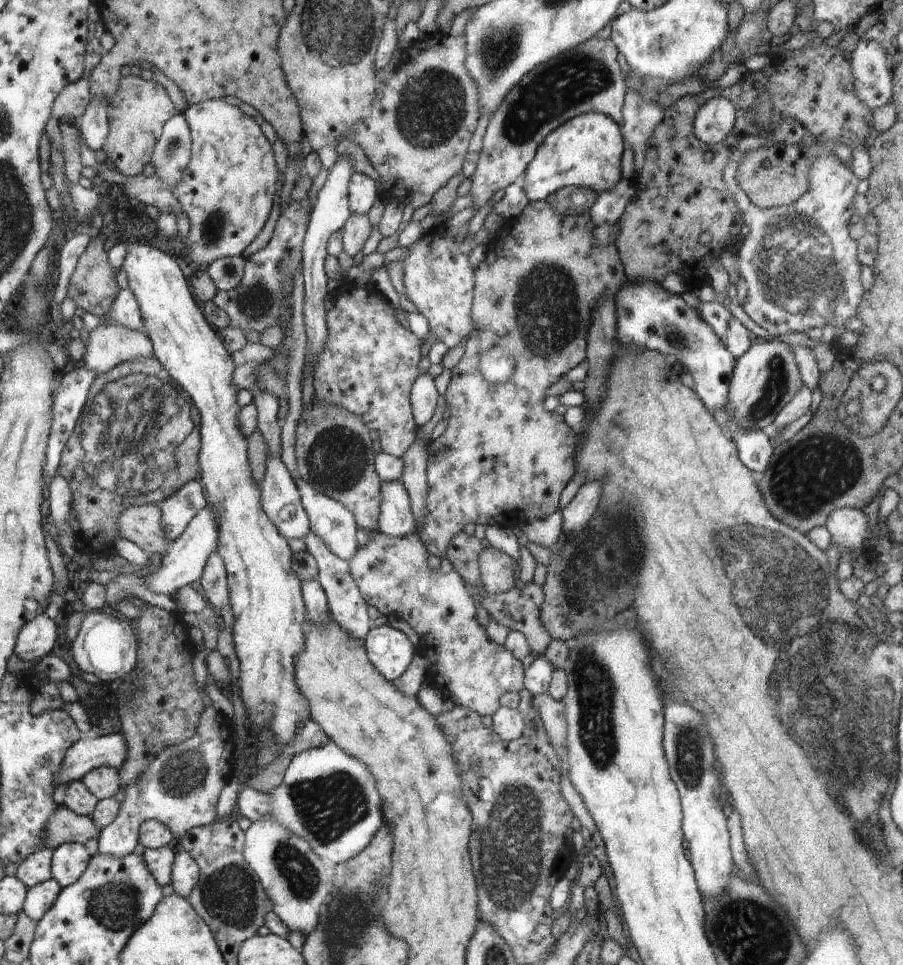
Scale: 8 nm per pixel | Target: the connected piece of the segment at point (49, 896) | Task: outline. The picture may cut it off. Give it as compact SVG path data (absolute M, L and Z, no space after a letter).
M54 879L27 887L22 911L28 915L28 918L38 922L46 914L46 911L55 904L61 890L61 886Z

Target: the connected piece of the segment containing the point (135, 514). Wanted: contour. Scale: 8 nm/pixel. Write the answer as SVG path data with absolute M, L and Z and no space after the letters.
M132 505L118 520L120 536L134 542L148 556L166 552L170 546L164 530L163 511L159 505Z

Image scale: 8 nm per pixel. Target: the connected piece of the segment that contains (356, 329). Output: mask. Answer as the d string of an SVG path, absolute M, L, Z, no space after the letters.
M347 280L340 290L342 294L339 295L330 293L335 299L334 307L325 313L327 335L313 368L314 397L325 403L336 403L362 417L368 428L378 432L382 452L400 459L415 442L418 428L413 412L410 412L410 388L421 374L418 372L418 360L422 342L415 332L408 332L400 326L394 308L382 298L380 292L372 292L366 287L357 288Z

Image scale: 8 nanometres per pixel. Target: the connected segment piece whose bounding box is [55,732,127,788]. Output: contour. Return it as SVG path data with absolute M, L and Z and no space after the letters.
M121 733L97 738L80 739L70 748L60 768L56 788L60 784L67 784L81 778L93 768L111 766L116 770L122 766L127 755L126 741Z

